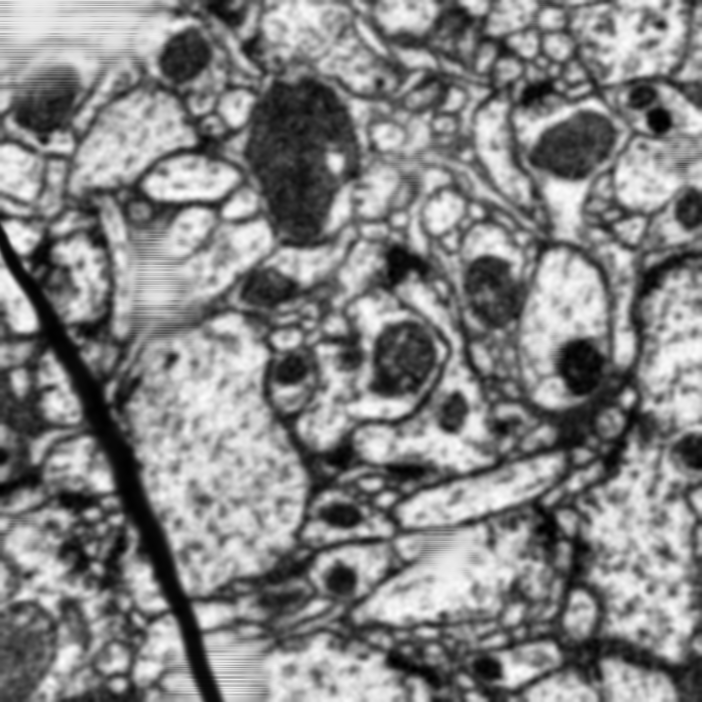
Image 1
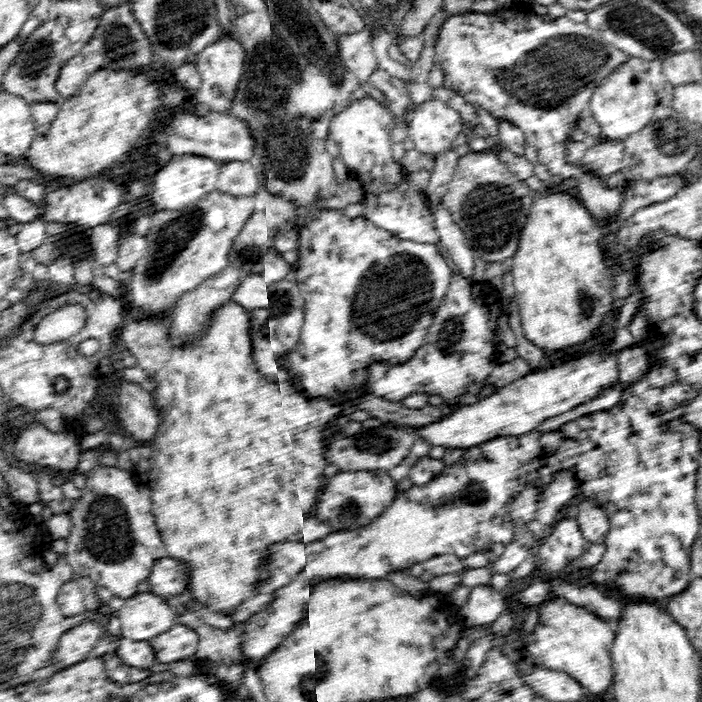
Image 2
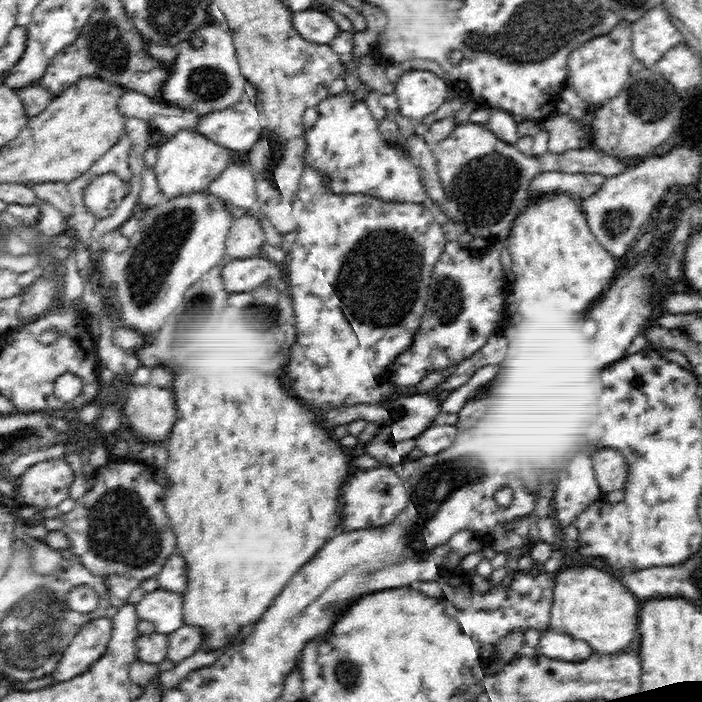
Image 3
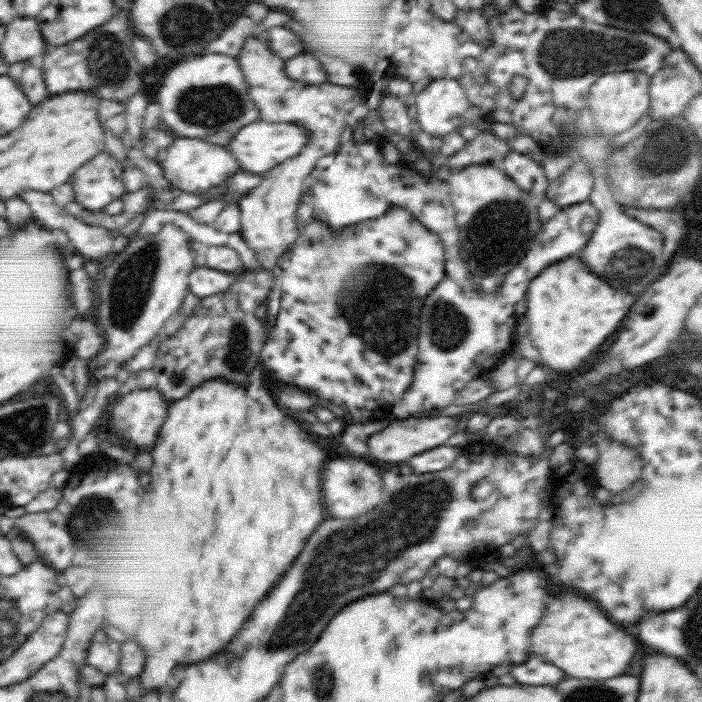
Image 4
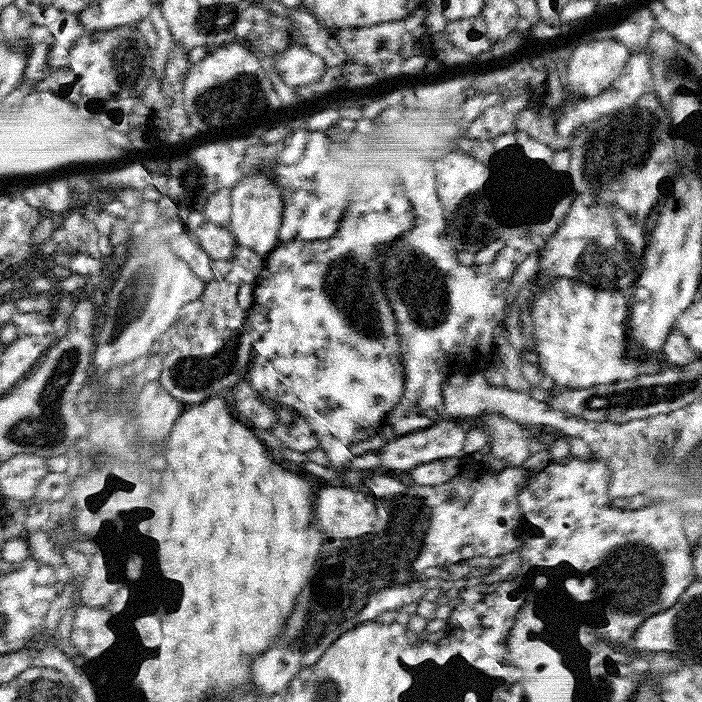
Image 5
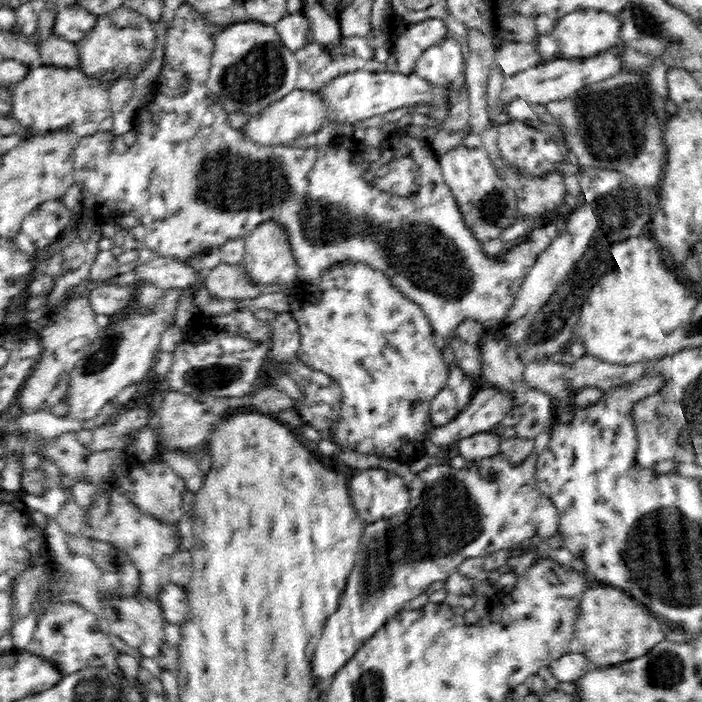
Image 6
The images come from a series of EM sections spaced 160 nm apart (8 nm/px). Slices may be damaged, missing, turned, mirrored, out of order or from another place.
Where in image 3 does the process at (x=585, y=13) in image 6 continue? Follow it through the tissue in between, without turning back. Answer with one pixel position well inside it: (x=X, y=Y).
(x=597, y=70)

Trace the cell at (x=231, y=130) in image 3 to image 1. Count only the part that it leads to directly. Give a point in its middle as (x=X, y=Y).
(x=189, y=177)

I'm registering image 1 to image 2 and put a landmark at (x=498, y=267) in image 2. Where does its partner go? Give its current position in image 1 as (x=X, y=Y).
(x=504, y=341)

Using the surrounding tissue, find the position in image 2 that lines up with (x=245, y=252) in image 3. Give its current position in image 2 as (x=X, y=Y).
(x=246, y=264)

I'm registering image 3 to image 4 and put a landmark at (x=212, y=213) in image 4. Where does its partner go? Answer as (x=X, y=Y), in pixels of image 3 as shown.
(x=221, y=200)

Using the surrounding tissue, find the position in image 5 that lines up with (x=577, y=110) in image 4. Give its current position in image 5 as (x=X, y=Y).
(x=561, y=88)

